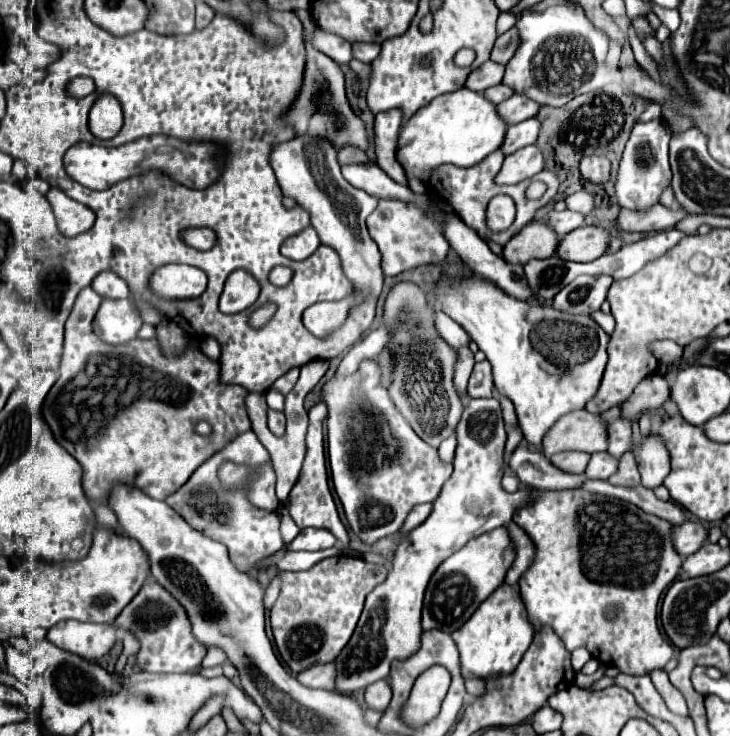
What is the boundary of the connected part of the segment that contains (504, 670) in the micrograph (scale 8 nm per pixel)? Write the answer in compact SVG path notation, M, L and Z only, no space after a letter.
M501 584L481 608L453 632L453 640L461 654L461 672L467 678L489 678L495 674L509 674L517 668L523 652L533 640L535 628L525 616L525 604L517 590L509 584Z

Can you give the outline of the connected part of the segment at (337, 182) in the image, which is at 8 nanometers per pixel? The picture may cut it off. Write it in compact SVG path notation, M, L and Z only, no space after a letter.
M301 134L287 142L273 144L269 164L275 172L283 196L293 198L301 208L309 212L311 226L317 230L321 242L339 252L345 276L357 288L355 298L347 298L343 302L319 302L303 312L303 324L307 326L307 330L323 338L345 322L345 316L351 306L359 304L367 294L375 298L379 298L381 294L381 286L383 286L381 254L365 226L365 218L377 206L377 198L369 196L359 188L353 188L347 180L343 180L337 162L337 148L327 138L321 136Z

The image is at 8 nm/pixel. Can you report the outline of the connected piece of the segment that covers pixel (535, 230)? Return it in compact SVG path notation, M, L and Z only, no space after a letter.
M545 222L527 224L513 240L503 246L503 258L509 264L527 264L533 258L549 258L555 254L559 236Z

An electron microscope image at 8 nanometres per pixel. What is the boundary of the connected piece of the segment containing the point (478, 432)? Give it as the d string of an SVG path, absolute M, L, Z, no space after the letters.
M471 398L457 424L455 470L445 482L441 494L433 502L429 518L409 532L397 546L387 580L377 586L365 600L359 624L349 644L337 656L337 692L355 692L365 686L385 680L393 660L405 660L419 648L421 636L421 606L423 592L437 566L453 552L461 550L471 538L477 538L493 528L513 520L517 508L531 502L531 490L521 488L509 494L501 488L503 478L503 448L505 423L497 398Z

